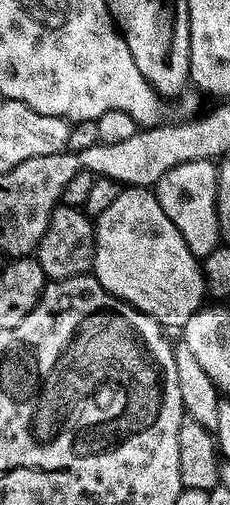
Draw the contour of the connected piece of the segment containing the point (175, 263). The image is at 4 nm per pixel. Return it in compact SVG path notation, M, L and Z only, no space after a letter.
M126 186L104 212L94 218L95 278L114 297L149 314L161 327L183 328L205 305L206 283L201 263L190 252L182 232L162 212L155 193L146 186Z

